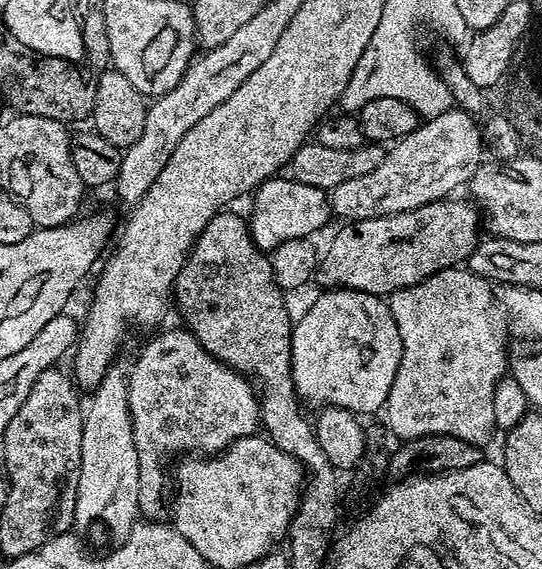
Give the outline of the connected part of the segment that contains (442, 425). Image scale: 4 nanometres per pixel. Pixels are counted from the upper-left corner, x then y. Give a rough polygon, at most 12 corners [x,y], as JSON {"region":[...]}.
{"region":[[467,267],[390,294],[392,438],[486,446],[509,356]]}

